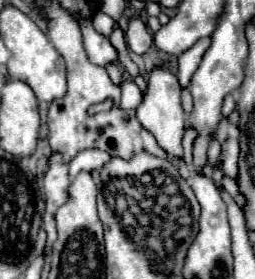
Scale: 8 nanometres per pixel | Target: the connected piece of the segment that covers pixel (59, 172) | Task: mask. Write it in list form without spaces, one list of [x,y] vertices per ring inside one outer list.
[[[51,155],[51,165],[49,171],[45,173],[45,199],[47,199],[47,209],[45,209],[45,229],[47,229],[47,247],[45,251],[51,251],[51,245],[57,237],[55,233],[55,211],[59,205],[63,205],[67,197],[67,187],[69,187],[69,173],[67,165],[61,161],[61,155]]]

